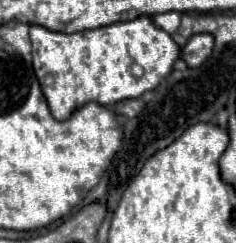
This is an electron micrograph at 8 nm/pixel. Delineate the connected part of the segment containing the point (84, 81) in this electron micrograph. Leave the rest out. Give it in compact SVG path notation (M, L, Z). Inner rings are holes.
M150 16L74 34L54 32L32 24L30 40L34 74L56 120L68 118L70 112L88 102L112 106L120 100L138 98L140 94L154 90L160 80L172 72L172 66L180 56L180 46L168 32L158 28Z

